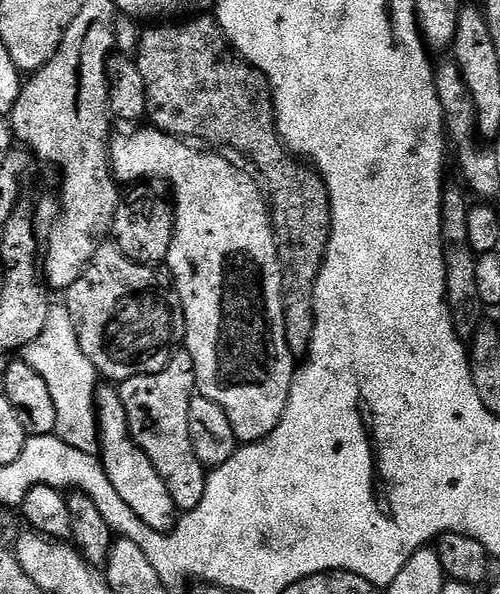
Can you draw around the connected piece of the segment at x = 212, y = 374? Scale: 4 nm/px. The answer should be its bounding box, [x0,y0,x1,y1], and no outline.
[109,127,295,442]

